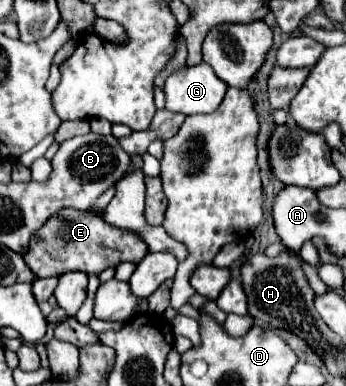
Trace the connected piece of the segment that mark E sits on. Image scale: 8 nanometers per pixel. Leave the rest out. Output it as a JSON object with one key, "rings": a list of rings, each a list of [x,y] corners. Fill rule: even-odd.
{"rings":[[[63,208],[53,214],[29,240],[29,250],[23,254],[27,266],[37,278],[61,276],[65,272],[81,270],[87,274],[99,274],[105,268],[115,268],[121,262],[139,264],[147,256],[147,244],[137,236],[137,232],[117,228],[107,224],[95,210]]]}

